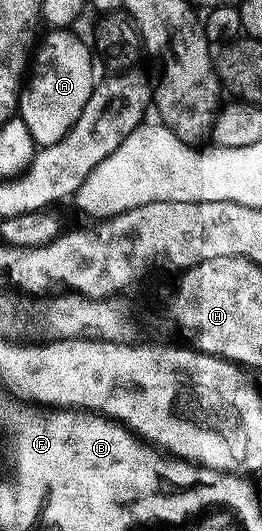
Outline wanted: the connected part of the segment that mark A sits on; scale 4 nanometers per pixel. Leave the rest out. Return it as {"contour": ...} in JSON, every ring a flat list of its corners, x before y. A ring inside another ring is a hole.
{"contour":[[56,28,48,33,43,46,41,41,34,50,33,64,22,86,17,110,17,116,25,123,25,127,29,127,29,135,33,135,39,147,57,143,69,132,73,123,81,119,81,111,85,111,85,103,89,103,97,84,92,48,66,28]]}

